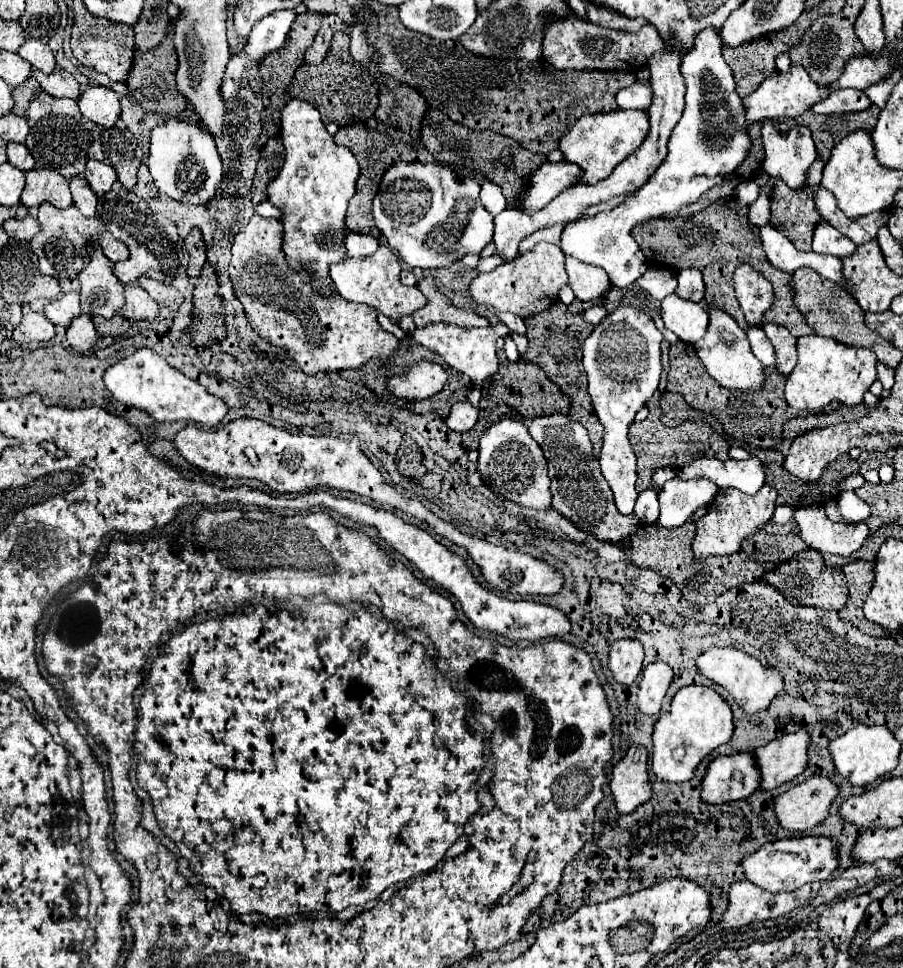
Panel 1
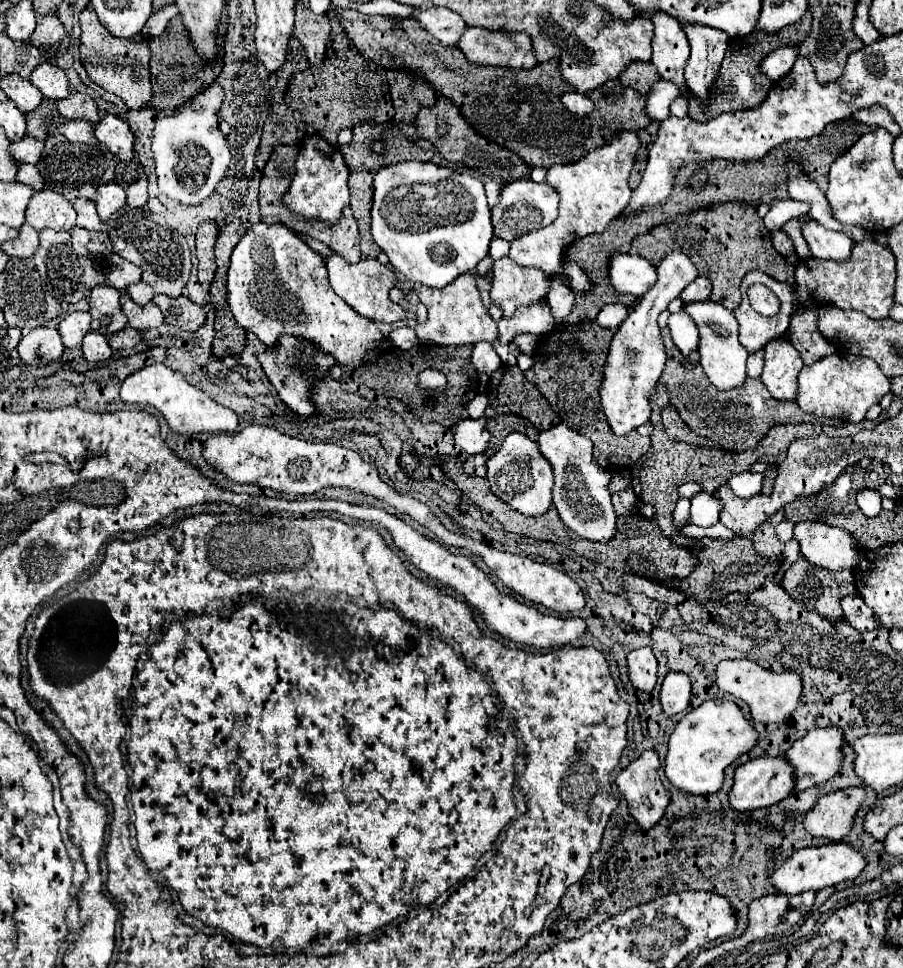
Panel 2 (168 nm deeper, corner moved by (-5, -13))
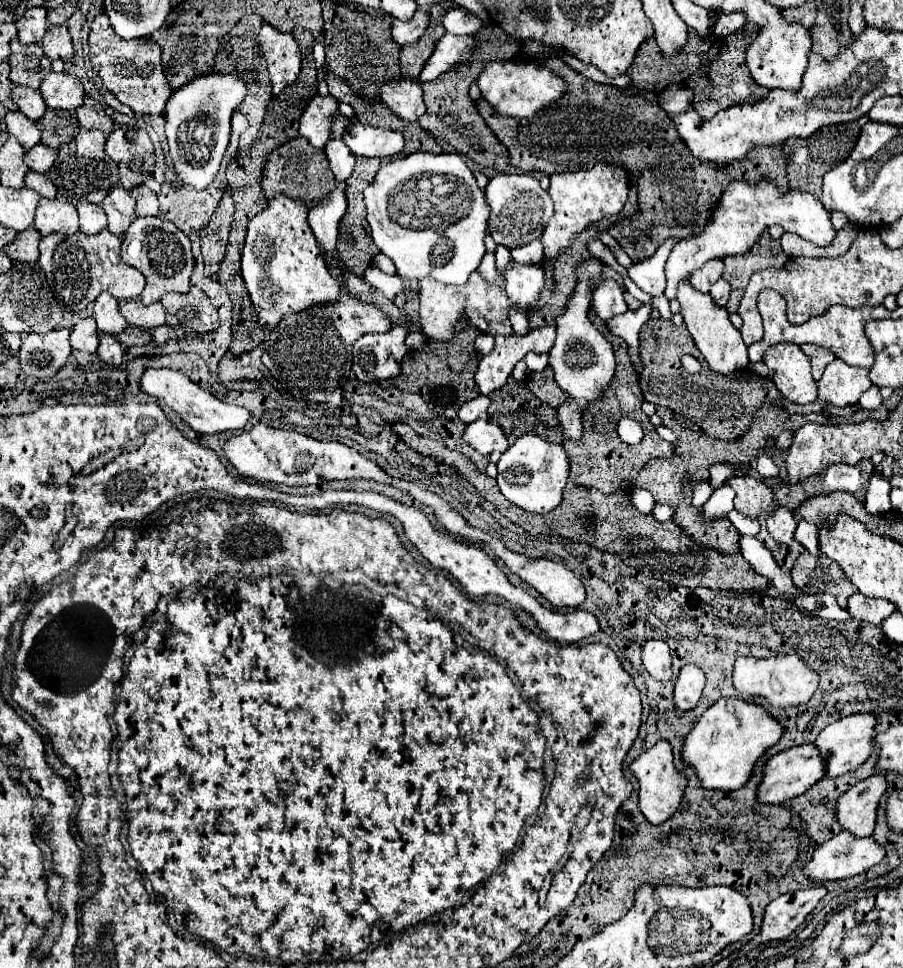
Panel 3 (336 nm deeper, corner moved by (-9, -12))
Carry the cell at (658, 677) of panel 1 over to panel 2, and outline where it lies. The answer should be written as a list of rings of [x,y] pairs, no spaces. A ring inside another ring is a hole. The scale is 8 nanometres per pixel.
[[[670,671],[662,683],[662,691],[660,691],[660,703],[662,703],[662,711],[666,715],[678,715],[682,711],[688,709],[690,703],[690,695],[692,695],[692,683],[690,677],[682,671],[674,673]]]

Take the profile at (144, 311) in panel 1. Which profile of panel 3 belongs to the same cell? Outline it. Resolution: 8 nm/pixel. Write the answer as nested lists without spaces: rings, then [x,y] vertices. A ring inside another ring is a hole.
[[[128,300],[120,306],[120,312],[128,320],[128,324],[144,328],[144,330],[152,330],[156,326],[166,324],[164,306],[160,302],[144,306],[140,300]]]

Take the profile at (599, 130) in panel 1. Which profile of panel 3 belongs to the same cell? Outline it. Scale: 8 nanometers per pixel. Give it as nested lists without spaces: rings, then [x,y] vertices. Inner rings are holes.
[[[594,166],[590,170],[580,170],[580,172],[552,174],[548,194],[554,202],[556,212],[542,232],[540,240],[544,244],[544,256],[536,266],[544,268],[548,262],[556,260],[556,256],[590,224],[618,214],[628,198],[628,176],[630,174],[624,166]]]

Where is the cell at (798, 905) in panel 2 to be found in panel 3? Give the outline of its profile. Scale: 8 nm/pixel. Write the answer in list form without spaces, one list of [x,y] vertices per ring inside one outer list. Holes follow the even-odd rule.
[[[812,886],[806,890],[782,894],[776,900],[772,900],[772,904],[768,904],[768,908],[764,910],[760,932],[744,946],[744,952],[750,952],[760,944],[766,944],[772,940],[788,938],[816,908],[816,904],[824,898],[824,894],[826,894],[826,888]]]

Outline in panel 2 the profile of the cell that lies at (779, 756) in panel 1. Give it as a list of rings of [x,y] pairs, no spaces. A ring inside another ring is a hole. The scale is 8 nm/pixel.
[[[840,727],[812,729],[788,749],[788,761],[796,769],[796,789],[804,791],[832,779],[842,765],[844,733]]]

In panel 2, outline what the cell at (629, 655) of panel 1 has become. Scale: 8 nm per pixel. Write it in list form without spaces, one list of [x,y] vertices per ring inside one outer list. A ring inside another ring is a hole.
[[[642,647],[628,653],[628,671],[630,671],[630,683],[638,691],[652,691],[656,685],[656,673],[658,673],[658,661],[652,649]]]

